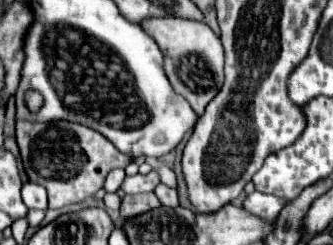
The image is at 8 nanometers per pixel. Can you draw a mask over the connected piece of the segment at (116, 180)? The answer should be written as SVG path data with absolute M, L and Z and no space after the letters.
M114 169L114 171L110 171L110 175L108 175L106 181L104 181L104 189L110 191L110 193L118 191L120 185L122 185L122 181L124 181L124 177L126 177L124 169Z

